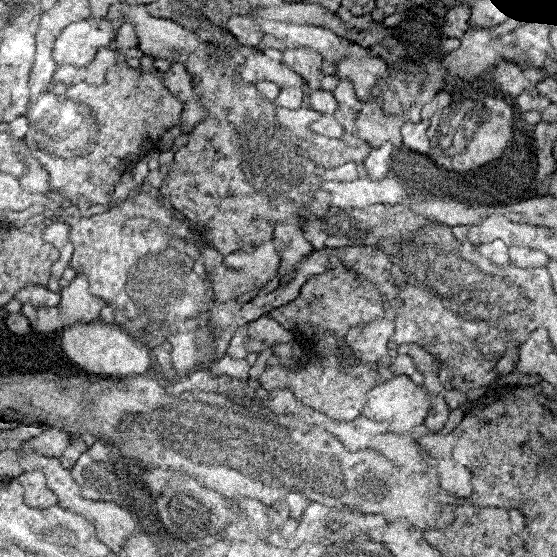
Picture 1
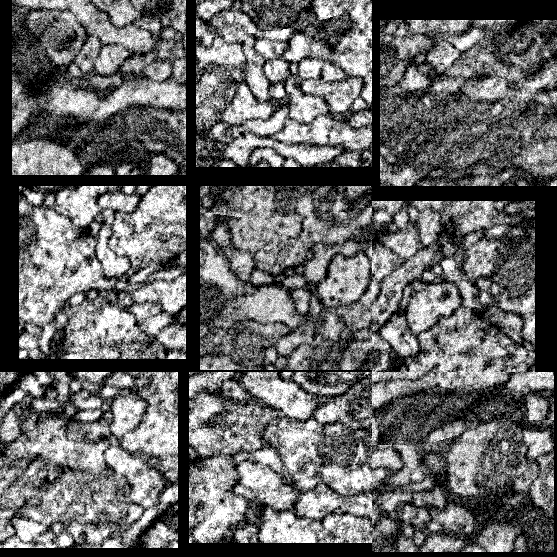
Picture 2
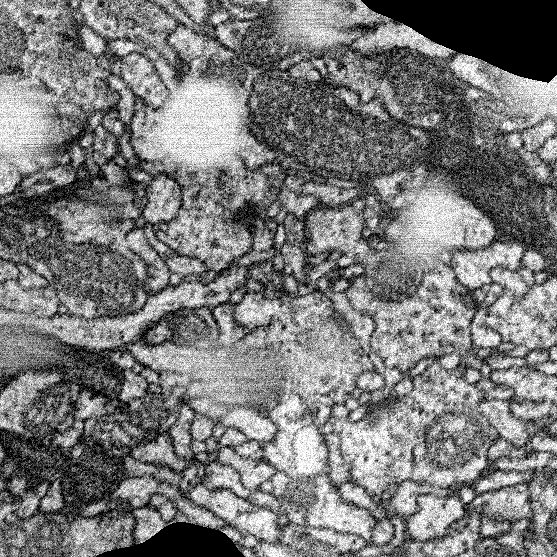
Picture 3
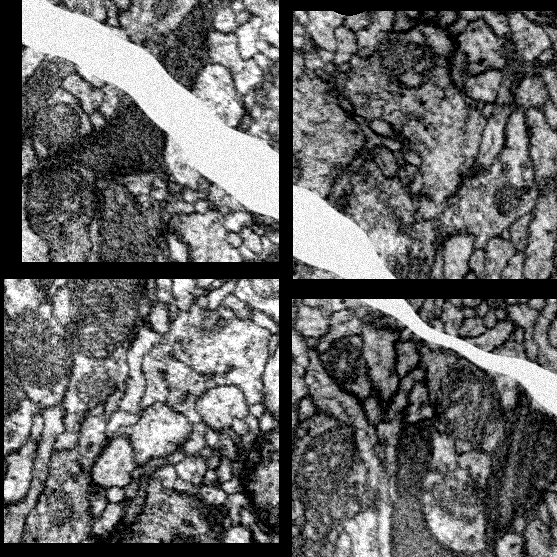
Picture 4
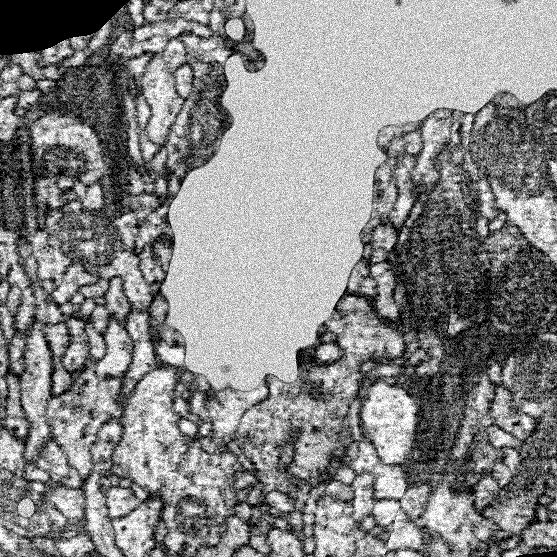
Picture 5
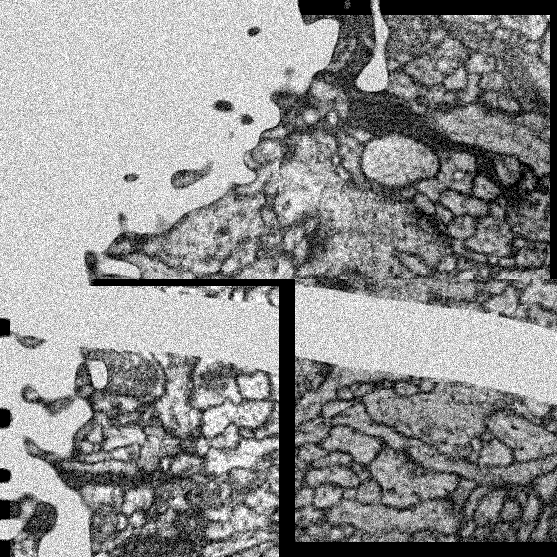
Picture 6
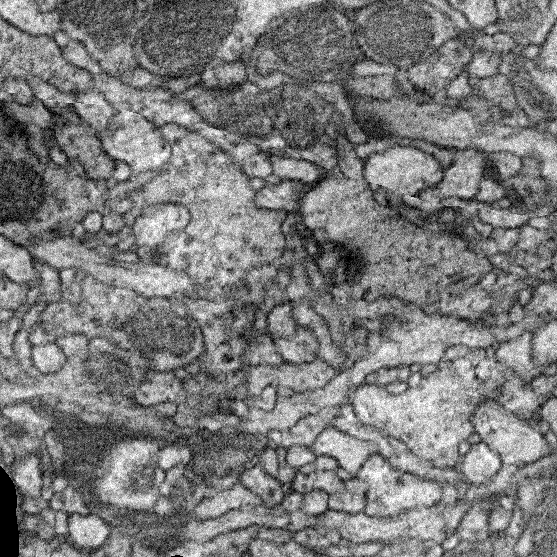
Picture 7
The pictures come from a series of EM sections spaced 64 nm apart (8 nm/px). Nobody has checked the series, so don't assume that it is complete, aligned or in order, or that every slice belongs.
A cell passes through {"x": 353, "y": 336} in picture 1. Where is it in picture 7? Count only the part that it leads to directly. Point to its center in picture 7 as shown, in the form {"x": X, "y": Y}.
{"x": 152, "y": 227}

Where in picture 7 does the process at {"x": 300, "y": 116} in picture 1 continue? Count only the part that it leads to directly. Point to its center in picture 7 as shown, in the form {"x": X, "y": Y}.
{"x": 352, "y": 454}

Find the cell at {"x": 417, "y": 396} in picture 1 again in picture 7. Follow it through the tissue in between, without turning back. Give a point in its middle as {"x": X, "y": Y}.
{"x": 131, "y": 139}

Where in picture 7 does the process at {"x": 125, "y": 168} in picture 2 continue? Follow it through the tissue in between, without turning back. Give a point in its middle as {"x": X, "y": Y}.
{"x": 491, "y": 190}

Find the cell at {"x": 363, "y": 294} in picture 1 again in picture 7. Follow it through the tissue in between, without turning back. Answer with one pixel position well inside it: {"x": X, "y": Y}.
{"x": 228, "y": 237}

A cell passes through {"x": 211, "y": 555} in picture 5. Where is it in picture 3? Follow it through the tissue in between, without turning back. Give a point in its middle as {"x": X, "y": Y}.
{"x": 503, "y": 448}

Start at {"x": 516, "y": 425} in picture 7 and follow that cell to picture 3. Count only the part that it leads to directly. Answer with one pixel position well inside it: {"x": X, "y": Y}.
{"x": 433, "y": 519}

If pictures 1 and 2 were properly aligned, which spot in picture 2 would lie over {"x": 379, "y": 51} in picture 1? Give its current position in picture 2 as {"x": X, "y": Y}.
{"x": 233, "y": 133}

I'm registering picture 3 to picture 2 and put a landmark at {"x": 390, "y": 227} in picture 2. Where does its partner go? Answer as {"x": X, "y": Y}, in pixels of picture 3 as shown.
{"x": 257, "y": 215}

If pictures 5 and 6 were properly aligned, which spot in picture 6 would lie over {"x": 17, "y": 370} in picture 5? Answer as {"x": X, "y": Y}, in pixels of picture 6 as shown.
{"x": 353, "y": 535}

